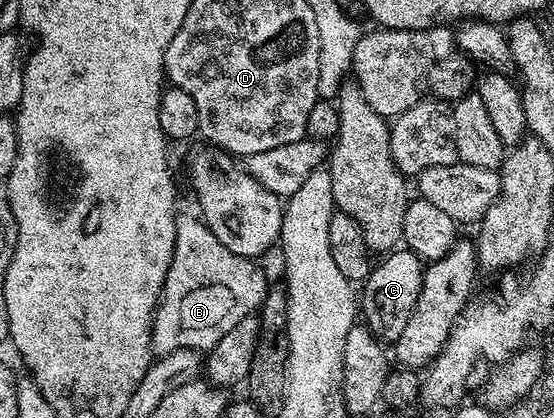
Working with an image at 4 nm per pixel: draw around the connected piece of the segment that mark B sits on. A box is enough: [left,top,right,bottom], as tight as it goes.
[152,215,268,356]

